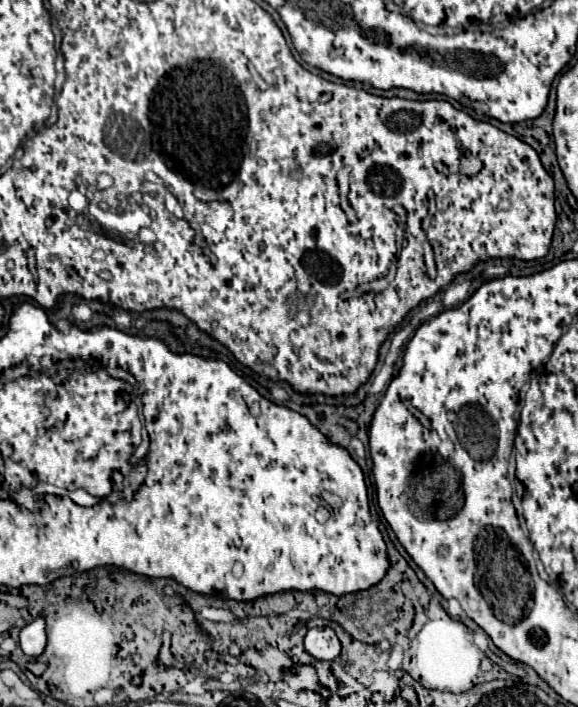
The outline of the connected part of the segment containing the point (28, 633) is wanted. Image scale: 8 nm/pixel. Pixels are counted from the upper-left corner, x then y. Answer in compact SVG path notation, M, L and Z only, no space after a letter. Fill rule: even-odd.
M39 615L29 625L25 625L19 633L19 647L29 657L39 657L45 649L47 635L45 635L45 617Z

